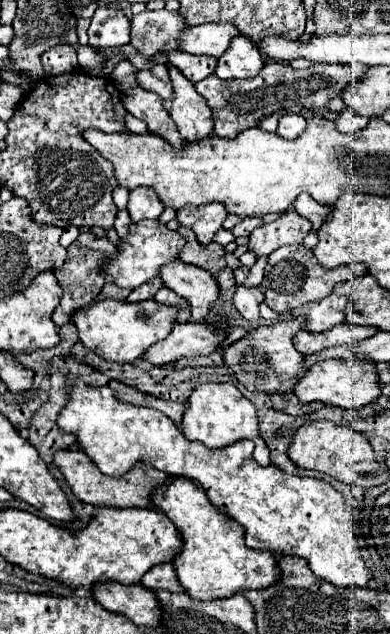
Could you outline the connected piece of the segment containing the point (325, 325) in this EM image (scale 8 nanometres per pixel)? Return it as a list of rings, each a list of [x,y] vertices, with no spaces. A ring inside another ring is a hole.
[[[337,284],[333,292],[317,302],[309,302],[293,308],[293,316],[307,316],[307,330],[325,332],[335,324],[345,322],[347,316],[347,296],[343,292],[343,284]]]

